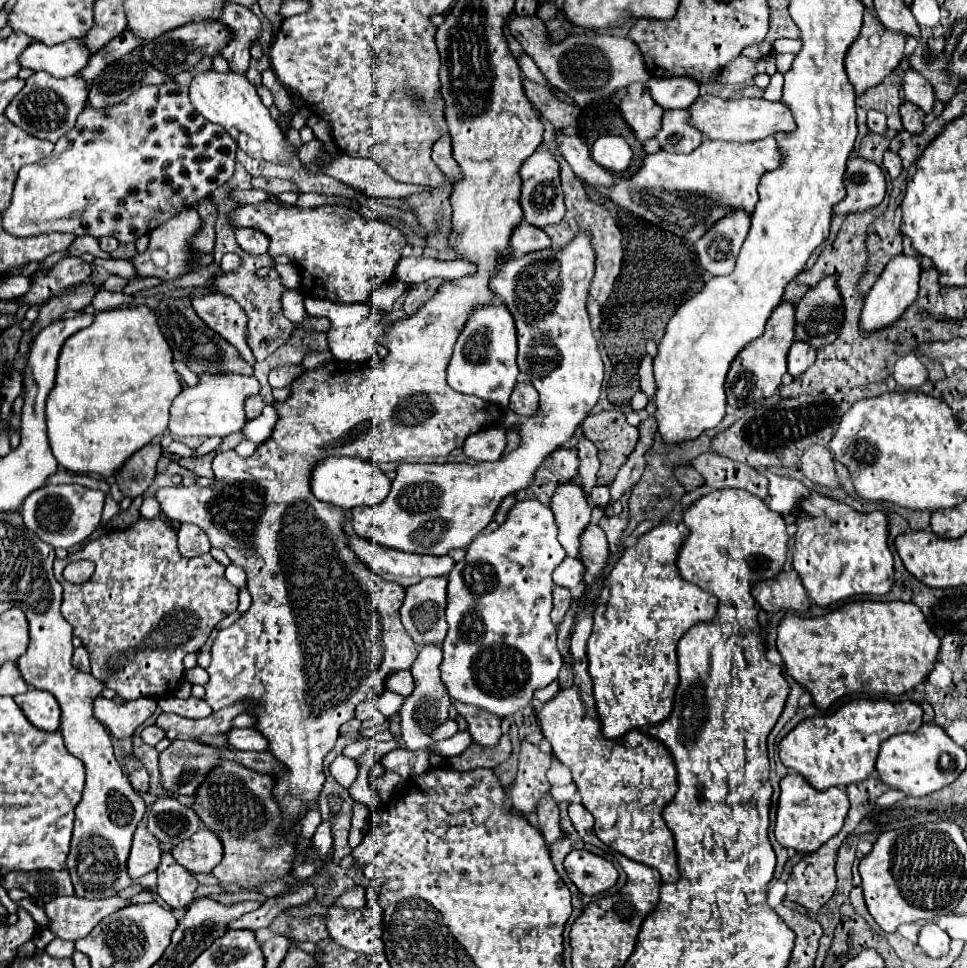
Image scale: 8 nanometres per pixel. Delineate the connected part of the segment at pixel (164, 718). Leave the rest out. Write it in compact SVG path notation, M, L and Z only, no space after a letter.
M236 703L234 707L226 707L204 719L188 719L176 713L160 713L156 725L166 731L168 739L190 739L204 745L226 747L226 733L232 727L230 723L238 713L244 713L244 709L244 705Z

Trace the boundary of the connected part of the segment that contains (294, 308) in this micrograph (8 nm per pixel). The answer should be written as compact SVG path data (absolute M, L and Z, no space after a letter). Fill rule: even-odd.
M284 291L280 301L282 301L284 317L290 319L292 323L300 323L302 319L308 317L308 313L304 309L304 295L300 291Z

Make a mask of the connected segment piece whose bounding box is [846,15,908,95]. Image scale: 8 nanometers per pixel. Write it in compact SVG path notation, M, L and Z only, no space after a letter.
M864 15L862 35L858 41L852 43L852 47L846 53L846 73L856 89L856 95L862 95L866 89L878 85L886 75L890 75L900 65L904 57L906 39L908 37L904 33L884 29L884 25L874 15Z

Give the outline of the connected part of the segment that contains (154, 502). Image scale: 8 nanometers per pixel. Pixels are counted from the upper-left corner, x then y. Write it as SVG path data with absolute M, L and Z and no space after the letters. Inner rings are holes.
M156 497L144 499L144 503L142 503L142 507L140 507L140 513L142 513L146 519L156 517L156 515L160 513L160 503L158 503L158 499L156 499Z

